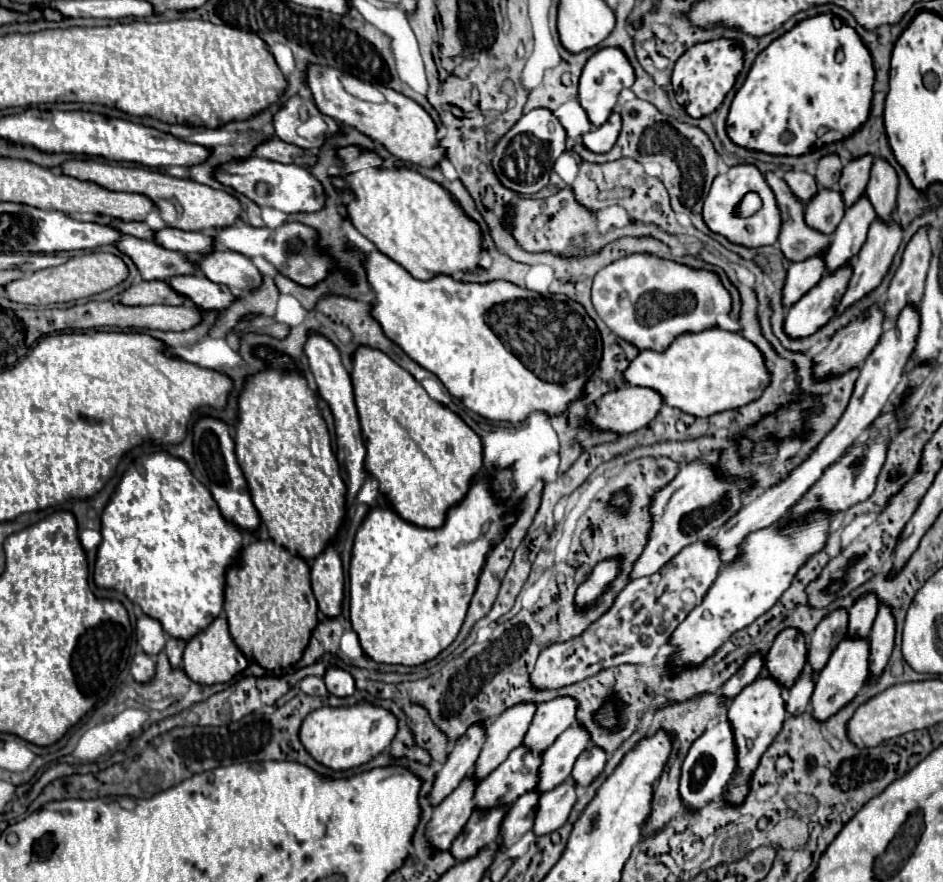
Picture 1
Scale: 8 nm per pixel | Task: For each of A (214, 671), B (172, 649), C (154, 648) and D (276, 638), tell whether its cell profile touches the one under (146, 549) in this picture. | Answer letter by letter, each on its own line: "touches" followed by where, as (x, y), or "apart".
A: touches (204, 628)
B: touches (177, 638)
C: touches (156, 621)
D: touches (225, 579)

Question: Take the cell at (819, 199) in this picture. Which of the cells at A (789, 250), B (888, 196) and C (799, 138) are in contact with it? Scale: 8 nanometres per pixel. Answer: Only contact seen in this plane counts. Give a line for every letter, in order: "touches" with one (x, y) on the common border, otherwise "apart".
A: touches (810, 226)
B: apart
C: apart

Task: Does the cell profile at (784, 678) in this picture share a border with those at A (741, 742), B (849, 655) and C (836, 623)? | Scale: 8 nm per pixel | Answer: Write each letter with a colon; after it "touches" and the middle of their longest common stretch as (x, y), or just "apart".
A: touches (774, 680)
B: apart
C: touches (806, 653)

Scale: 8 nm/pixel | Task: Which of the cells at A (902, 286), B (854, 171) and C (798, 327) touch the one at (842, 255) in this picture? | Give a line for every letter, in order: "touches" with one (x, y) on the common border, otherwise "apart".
A: apart
B: touches (856, 200)
C: touches (839, 267)

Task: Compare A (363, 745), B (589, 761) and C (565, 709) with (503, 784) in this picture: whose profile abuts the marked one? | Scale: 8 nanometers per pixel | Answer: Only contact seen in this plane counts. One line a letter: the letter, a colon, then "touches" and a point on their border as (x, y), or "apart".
A: apart
B: apart
C: touches (530, 749)

